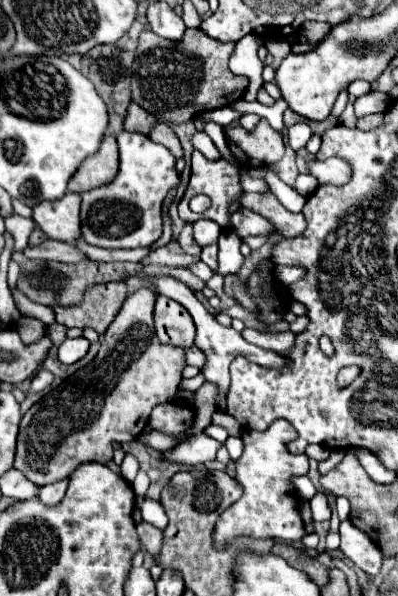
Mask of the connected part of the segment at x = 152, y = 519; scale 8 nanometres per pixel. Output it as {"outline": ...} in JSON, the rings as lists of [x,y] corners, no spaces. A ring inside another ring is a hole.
{"outline":[[[144,497],[144,503],[142,503],[142,507],[140,507],[140,513],[142,513],[142,519],[144,519],[144,521],[152,523],[152,525],[158,527],[158,529],[164,529],[166,523],[168,523],[168,517],[166,517],[162,505],[160,505],[158,501],[150,499],[150,497]]]}

